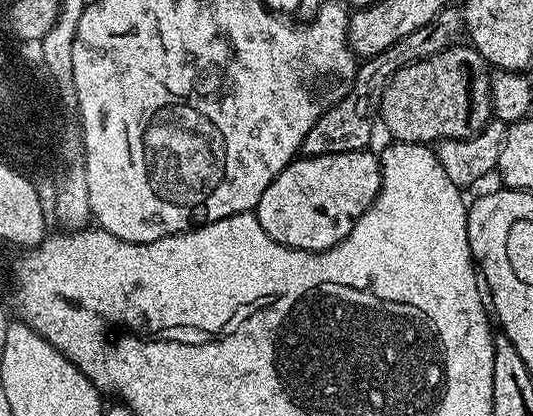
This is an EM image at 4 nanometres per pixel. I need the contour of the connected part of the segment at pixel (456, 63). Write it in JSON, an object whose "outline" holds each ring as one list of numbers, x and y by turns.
{"outline":[[451,44,449,47,441,49,439,53,434,53,430,57,425,57,422,61,412,63,408,67,404,67,400,71,396,71,396,75,392,75,386,82,386,90,382,96,382,108,380,110,381,124,386,124,386,129,391,133,394,141,417,141,419,143,441,143,448,140,464,140,468,137,477,135,492,120,492,110,490,107,490,78,492,76,491,66,487,65,485,59,478,53,477,49,469,44,457,45]]}

